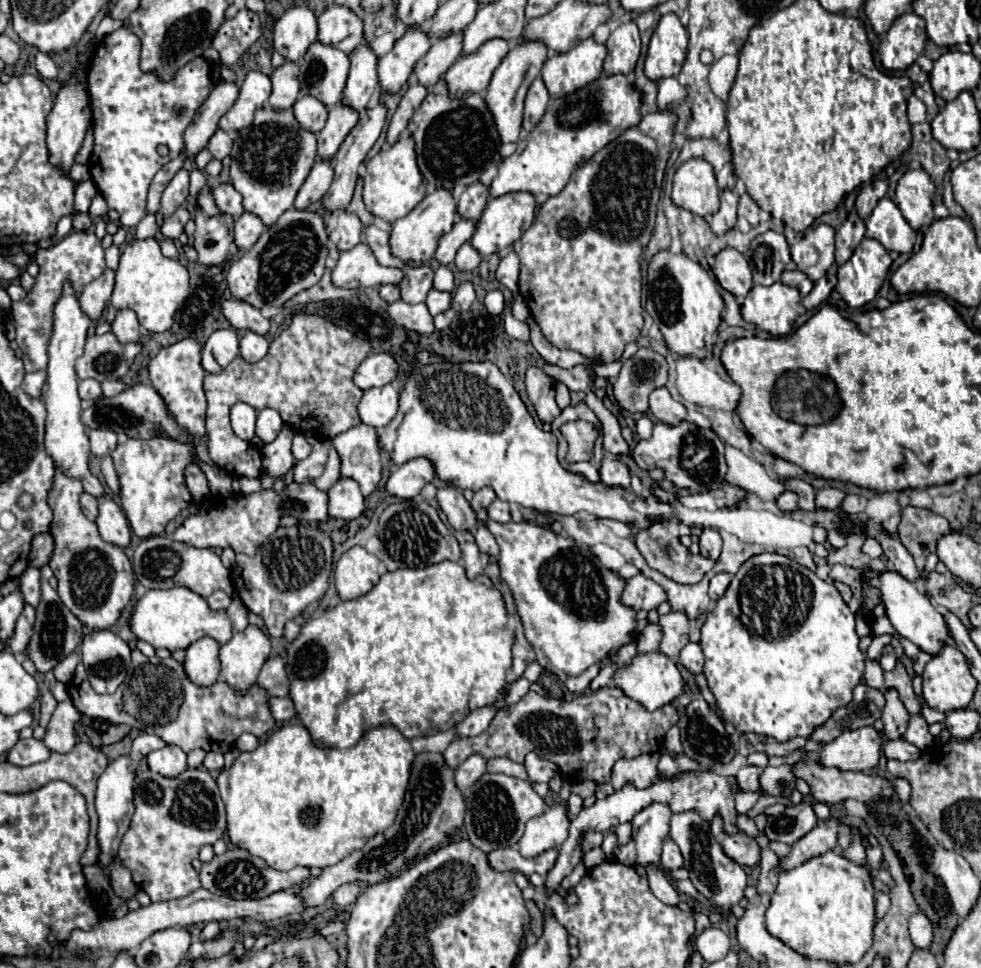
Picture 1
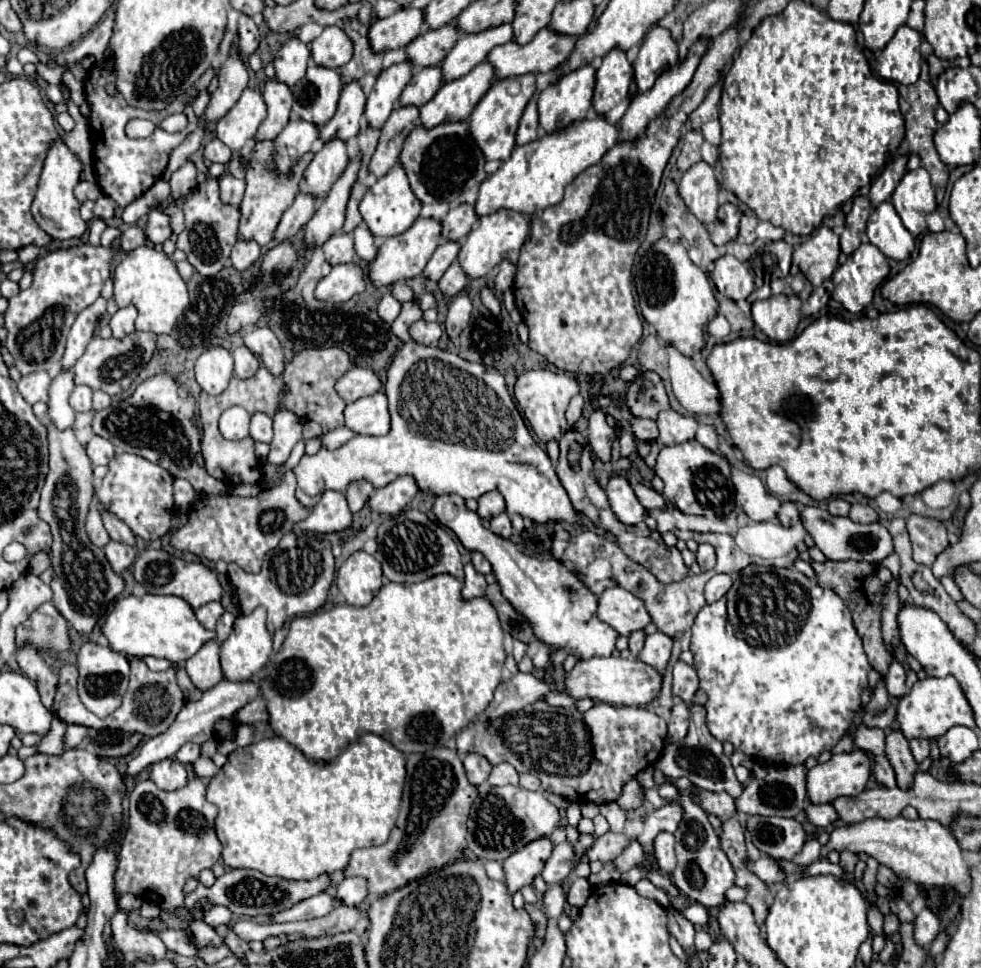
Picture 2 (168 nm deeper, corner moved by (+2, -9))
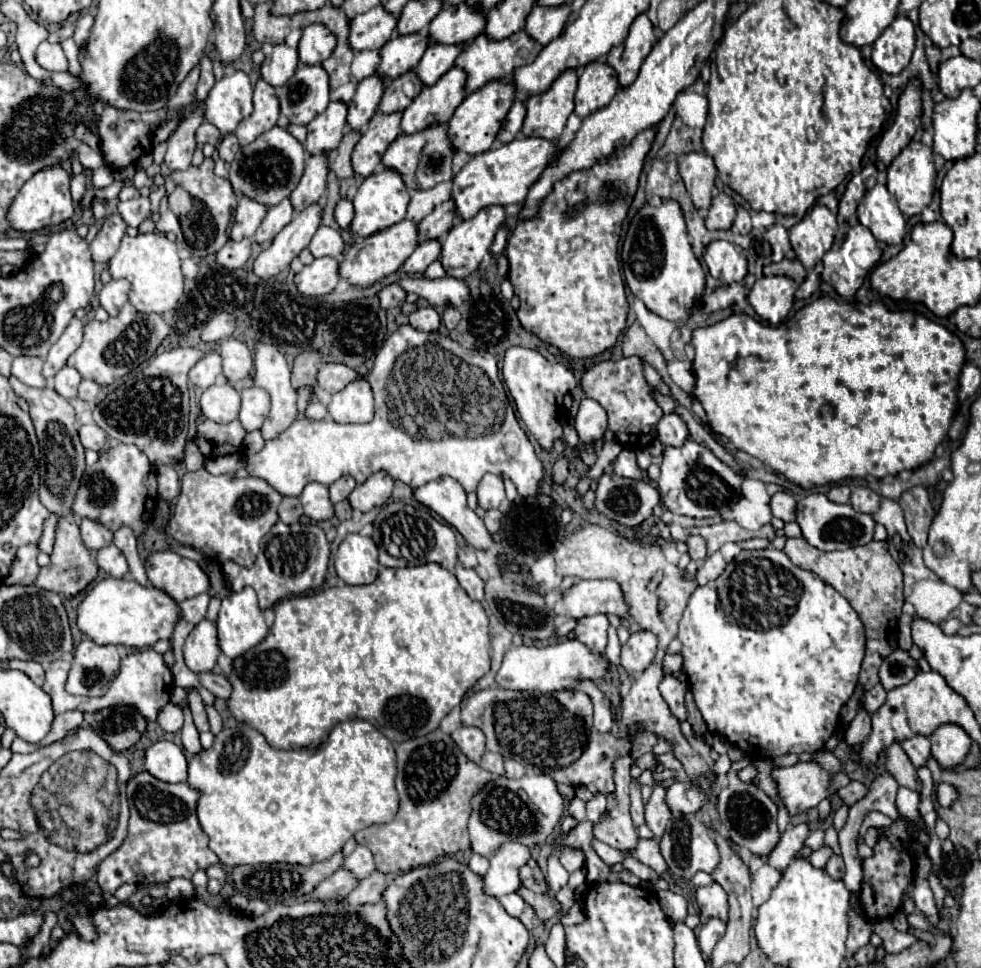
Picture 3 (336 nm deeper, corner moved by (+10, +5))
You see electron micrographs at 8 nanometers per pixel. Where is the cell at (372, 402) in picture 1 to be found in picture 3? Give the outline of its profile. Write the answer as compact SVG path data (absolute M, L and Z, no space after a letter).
M355 380L349 386L345 386L341 392L333 394L329 404L329 414L335 422L369 422L373 420L375 404L373 404L373 392L369 388L369 382Z

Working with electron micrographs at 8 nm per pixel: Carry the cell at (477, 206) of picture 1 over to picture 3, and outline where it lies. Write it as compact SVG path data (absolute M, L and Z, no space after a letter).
M447 200L419 222L419 236L427 240L445 238L455 222L457 222L457 208L453 200Z

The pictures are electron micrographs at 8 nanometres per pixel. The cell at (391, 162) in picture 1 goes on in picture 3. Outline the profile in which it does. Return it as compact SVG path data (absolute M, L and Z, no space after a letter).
M383 168L381 172L375 172L361 182L353 198L353 204L355 204L355 218L351 222L351 232L359 236L371 236L405 218L405 212L409 206L409 190L405 188L401 176L393 172L393 168Z

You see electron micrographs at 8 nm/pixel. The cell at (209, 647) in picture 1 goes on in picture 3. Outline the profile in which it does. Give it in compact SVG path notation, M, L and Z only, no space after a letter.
M201 620L193 632L187 636L183 646L185 664L195 672L209 672L217 664L219 656L219 644L217 644L217 628L209 620Z

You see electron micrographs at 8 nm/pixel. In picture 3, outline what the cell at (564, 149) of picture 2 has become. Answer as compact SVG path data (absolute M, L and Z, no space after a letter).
M515 138L509 144L503 144L497 150L487 150L477 154L465 168L453 178L453 200L461 218L473 218L481 208L491 204L521 204L525 202L529 188L541 178L545 168L561 154L561 148L555 140L545 138Z

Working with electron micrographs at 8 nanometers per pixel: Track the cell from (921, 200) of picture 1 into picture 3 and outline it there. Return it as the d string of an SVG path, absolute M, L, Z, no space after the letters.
M911 142L901 154L891 162L887 170L887 190L897 198L899 210L905 218L921 214L925 206L933 200L933 184L935 184L935 168L931 162L931 148L923 146L921 142Z

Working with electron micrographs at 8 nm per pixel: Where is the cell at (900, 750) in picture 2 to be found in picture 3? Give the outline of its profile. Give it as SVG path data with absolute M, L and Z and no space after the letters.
M893 742L885 750L885 756L887 756L885 768L899 782L899 786L905 786L905 788L921 792L921 780L919 780L919 776L915 772L915 766L909 760L909 756L905 756L905 750L901 748L901 744Z

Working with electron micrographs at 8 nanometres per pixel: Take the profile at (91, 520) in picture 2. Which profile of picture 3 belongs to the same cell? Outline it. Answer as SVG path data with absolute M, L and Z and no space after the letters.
M81 518L81 536L83 536L83 542L85 546L95 554L99 548L111 544L113 540L113 534L109 528L105 528L103 524L97 524L95 520L89 520L89 518Z

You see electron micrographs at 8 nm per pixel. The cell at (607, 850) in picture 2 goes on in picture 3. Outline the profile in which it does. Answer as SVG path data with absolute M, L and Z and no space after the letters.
M623 756L615 762L615 808L607 812L605 820L595 824L593 836L617 850L633 850L637 844L637 832L629 816L629 768L633 764L631 756Z

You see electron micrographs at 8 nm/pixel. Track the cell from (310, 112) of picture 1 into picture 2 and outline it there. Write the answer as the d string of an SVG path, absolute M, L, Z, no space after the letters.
M293 116L283 132L273 140L273 168L281 176L291 176L291 168L301 160L305 152L311 150L313 142L319 138L317 126L311 122L301 122L301 118Z

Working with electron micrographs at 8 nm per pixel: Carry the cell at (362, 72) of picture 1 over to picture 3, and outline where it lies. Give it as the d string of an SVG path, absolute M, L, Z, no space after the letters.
M331 102L321 116L313 118L307 124L307 152L331 152L339 146L343 138L343 130L347 126L347 104Z

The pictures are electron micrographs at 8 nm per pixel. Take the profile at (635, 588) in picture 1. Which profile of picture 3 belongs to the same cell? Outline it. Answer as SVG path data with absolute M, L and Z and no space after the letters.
M579 580L561 600L557 600L555 612L571 618L599 612L629 618L629 604L625 604L625 592L621 592L621 586L615 580Z

